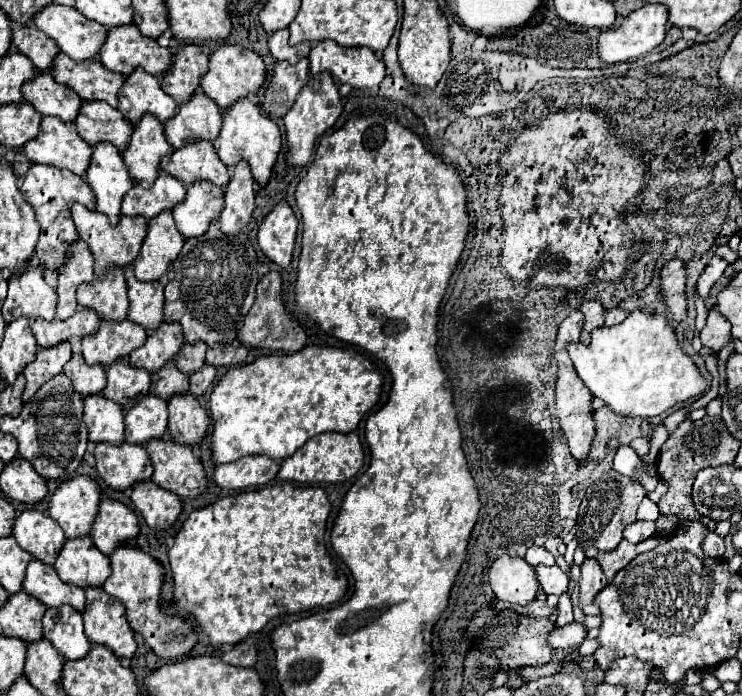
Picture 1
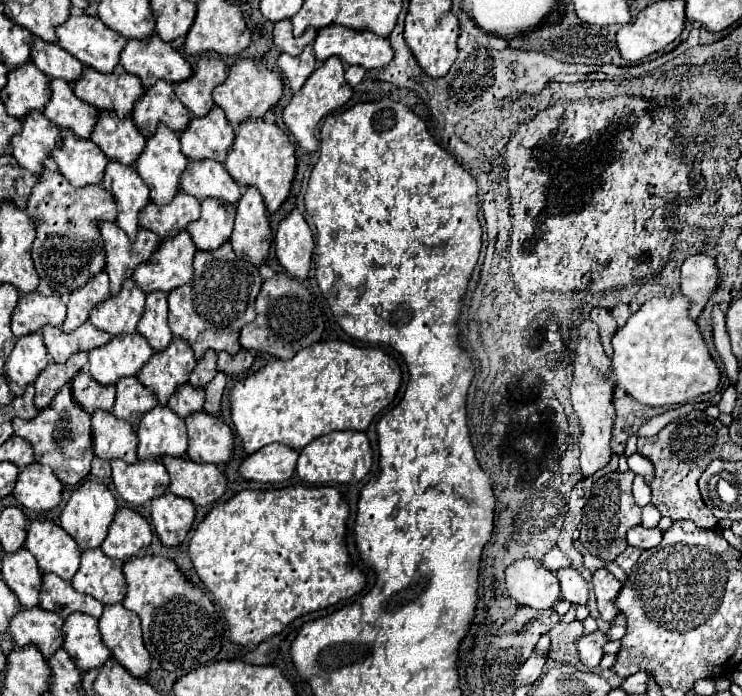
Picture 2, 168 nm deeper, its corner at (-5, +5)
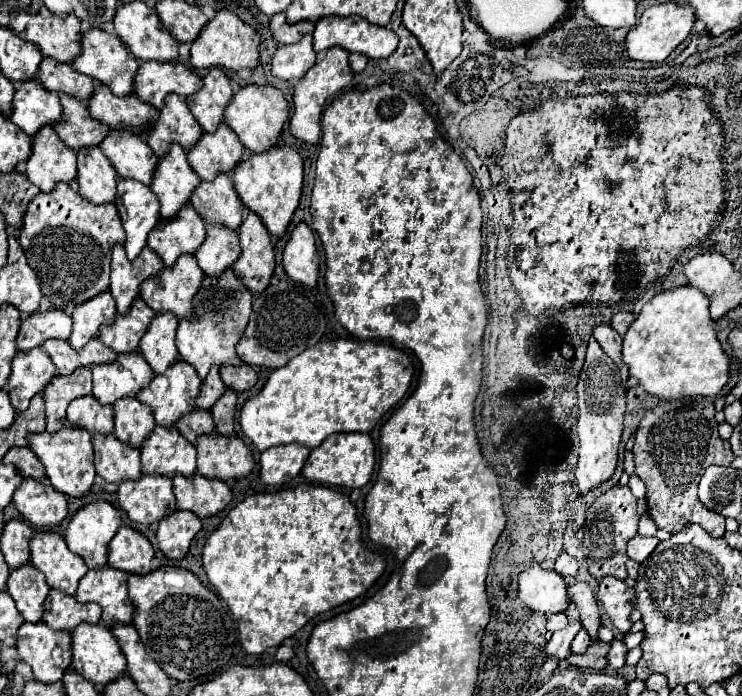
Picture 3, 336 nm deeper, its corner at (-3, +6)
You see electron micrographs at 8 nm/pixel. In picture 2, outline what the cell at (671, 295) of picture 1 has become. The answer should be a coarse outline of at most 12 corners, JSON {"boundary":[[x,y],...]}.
{"boundary":[[707,254],[681,266],[681,294],[693,320],[701,314],[719,274]]}

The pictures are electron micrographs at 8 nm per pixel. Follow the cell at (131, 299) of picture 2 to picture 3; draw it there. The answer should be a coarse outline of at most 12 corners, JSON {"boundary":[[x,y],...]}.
{"boundary":[[135,299],[127,315],[99,329],[115,353],[137,351],[155,313]]}

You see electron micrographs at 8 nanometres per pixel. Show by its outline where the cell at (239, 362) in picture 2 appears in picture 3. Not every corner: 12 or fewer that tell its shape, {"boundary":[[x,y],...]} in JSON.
{"boundary":[[223,365],[221,379],[237,393],[257,383],[251,365]]}

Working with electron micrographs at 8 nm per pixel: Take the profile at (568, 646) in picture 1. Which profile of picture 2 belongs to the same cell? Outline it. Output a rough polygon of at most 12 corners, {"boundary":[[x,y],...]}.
{"boundary":[[601,630],[577,642],[581,664],[599,666],[601,648],[609,638]]}

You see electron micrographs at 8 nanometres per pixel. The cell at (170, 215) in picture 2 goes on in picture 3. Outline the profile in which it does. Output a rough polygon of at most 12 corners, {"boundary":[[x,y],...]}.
{"boundary":[[191,205],[163,219],[149,235],[173,267],[205,241],[205,223]]}

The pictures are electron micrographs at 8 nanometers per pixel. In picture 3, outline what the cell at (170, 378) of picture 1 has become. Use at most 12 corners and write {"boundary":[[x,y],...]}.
{"boundary":[[193,411],[177,429],[191,445],[215,433],[211,413]]}

